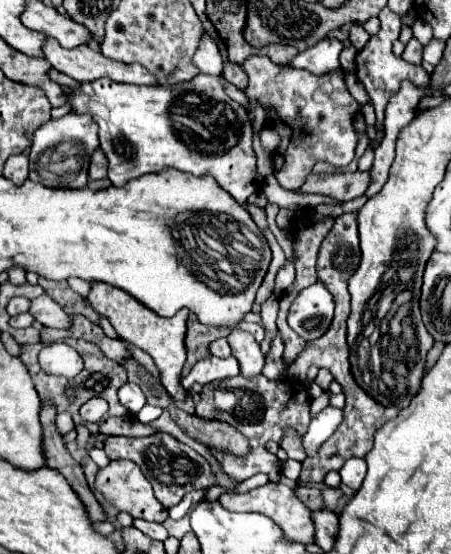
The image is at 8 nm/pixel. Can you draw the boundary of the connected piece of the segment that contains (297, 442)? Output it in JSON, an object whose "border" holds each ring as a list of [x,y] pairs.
{"border":[[[286,428],[284,430],[280,448],[286,450],[288,458],[294,458],[294,460],[300,460],[300,462],[306,458],[304,456],[304,448],[302,448],[302,438],[300,438],[300,434],[294,428]]]}

